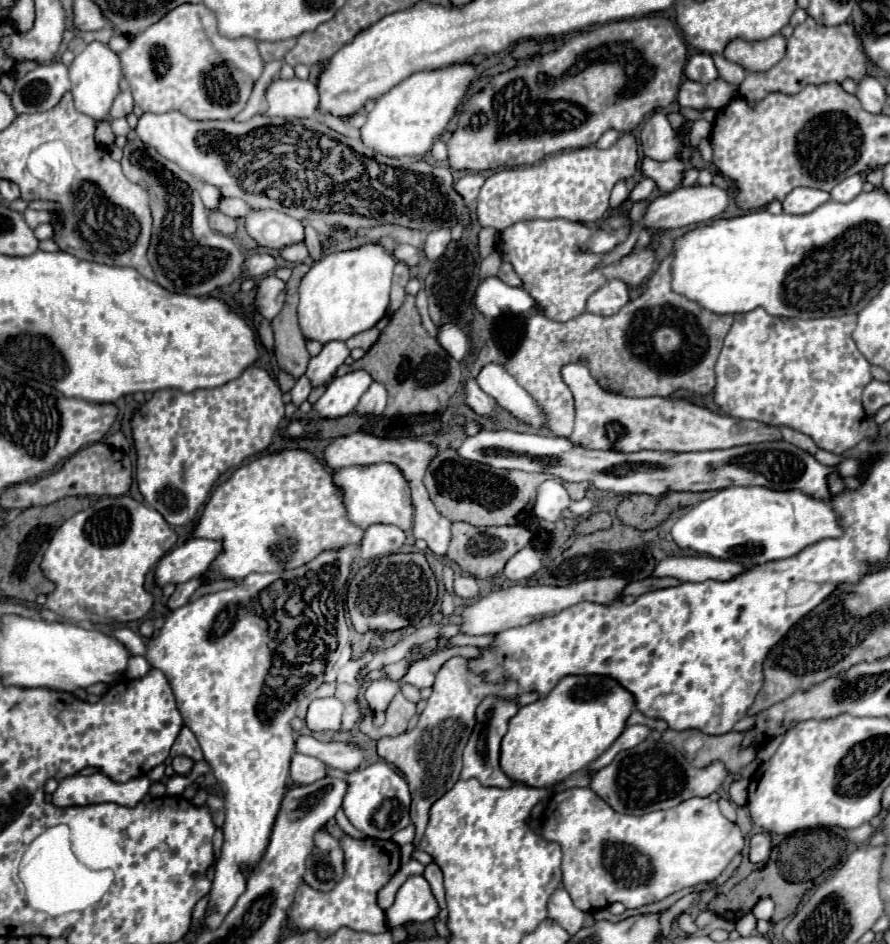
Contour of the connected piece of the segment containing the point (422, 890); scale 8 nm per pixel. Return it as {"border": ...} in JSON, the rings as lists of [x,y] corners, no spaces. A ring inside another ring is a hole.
{"border":[[[411,876],[397,892],[395,904],[387,910],[387,924],[399,928],[405,922],[429,922],[441,912],[429,882],[423,876]]]}

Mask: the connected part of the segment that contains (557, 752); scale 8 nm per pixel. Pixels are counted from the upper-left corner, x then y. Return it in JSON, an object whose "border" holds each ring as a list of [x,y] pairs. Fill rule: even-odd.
{"border":[[[565,676],[545,698],[521,706],[511,718],[509,730],[501,742],[501,768],[515,782],[535,788],[549,788],[563,782],[573,772],[585,770],[597,760],[625,730],[627,718],[635,708],[635,698],[617,680],[609,676]]]}

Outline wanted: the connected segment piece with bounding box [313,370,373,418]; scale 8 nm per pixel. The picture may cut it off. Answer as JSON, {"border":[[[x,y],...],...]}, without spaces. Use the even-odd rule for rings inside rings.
{"border":[[[365,370],[349,372],[345,376],[337,376],[325,390],[325,394],[315,402],[315,412],[321,418],[341,418],[355,410],[357,402],[371,386],[373,378]]]}

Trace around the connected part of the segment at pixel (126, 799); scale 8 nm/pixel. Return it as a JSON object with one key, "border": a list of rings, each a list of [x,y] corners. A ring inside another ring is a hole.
{"border":[[[97,772],[97,774],[75,774],[59,782],[59,788],[53,792],[53,804],[55,806],[87,806],[87,804],[101,804],[101,802],[115,802],[121,806],[135,806],[143,800],[143,796],[149,792],[151,780],[147,776],[131,778],[127,782],[113,782],[109,776]]]}

